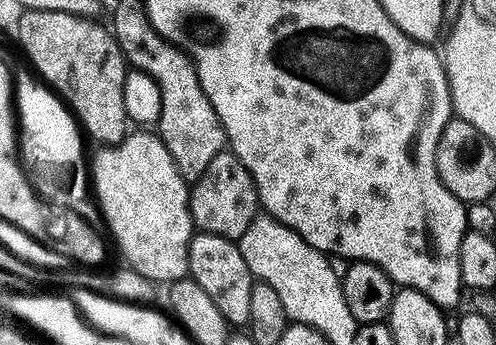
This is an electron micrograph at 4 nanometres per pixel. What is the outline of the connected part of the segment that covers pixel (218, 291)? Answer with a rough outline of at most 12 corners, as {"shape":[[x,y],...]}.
{"shape":[[197,231],[188,276],[229,325],[247,325],[254,277],[235,240]]}

